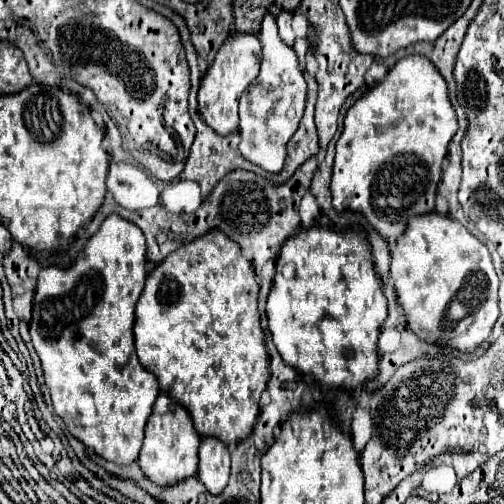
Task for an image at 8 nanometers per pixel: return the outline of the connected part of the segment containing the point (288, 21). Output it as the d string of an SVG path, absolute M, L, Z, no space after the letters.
M280 13L278 15L278 33L280 33L280 39L292 47L296 35L294 35L294 29L292 29L292 15L290 13Z

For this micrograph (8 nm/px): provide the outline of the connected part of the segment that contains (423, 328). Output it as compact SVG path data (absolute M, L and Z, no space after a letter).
M428 213L422 217L412 217L406 233L396 241L390 273L394 279L398 305L406 313L408 329L412 329L418 335L418 339L426 343L452 347L462 353L474 353L478 345L482 345L488 339L494 323L500 317L500 279L494 271L488 247L482 241L478 241L462 223L450 219L448 215Z

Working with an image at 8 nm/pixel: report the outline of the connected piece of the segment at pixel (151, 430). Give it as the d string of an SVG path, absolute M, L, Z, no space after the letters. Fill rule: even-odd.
M160 393L154 411L146 423L144 447L138 457L144 475L156 485L174 485L178 481L194 477L198 473L198 445L200 435L194 431L186 409L182 409L182 405L170 401L170 397Z

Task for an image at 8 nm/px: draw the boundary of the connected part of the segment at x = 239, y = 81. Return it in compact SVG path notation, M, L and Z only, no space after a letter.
M234 33L224 41L222 49L216 53L214 63L202 77L198 91L198 111L218 135L230 135L238 129L238 99L244 93L244 89L258 77L260 57L262 45L256 35Z

